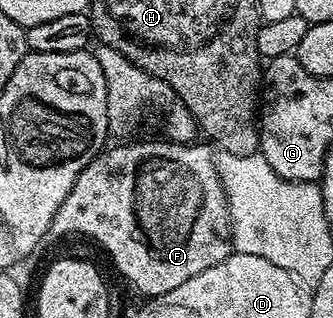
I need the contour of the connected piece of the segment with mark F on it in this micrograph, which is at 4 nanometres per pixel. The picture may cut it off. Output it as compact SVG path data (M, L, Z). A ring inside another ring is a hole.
M162 140L163 142L127 142L124 146L112 145L104 149L91 163L84 168L77 176L69 196L57 208L55 218L51 222L51 230L59 234L84 234L87 238L92 238L105 253L111 257L111 262L123 273L123 278L127 282L132 282L141 293L147 294L148 299L161 296L165 292L173 292L173 288L178 288L180 284L185 284L185 280L193 280L197 272L205 272L205 268L213 268L213 264L221 264L233 252L231 245L231 213L229 204L225 196L225 188L219 179L219 173L215 167L215 154L212 147L199 146L200 144L184 144Z

